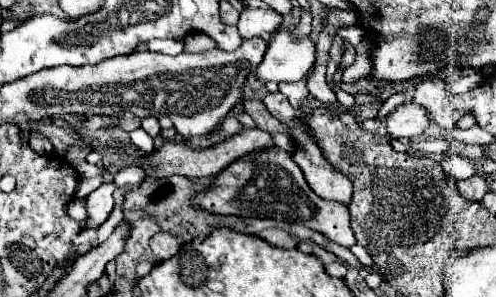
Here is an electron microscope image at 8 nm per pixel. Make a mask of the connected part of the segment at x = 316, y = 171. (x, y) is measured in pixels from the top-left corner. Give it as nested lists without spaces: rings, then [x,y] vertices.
[[[295,126],[291,138],[297,144],[297,152],[293,154],[293,160],[303,170],[305,180],[309,182],[311,190],[327,200],[339,200],[343,204],[349,204],[351,200],[351,180],[347,180],[341,172],[337,172],[321,154],[321,150],[309,140],[309,134],[301,132],[299,126]]]

